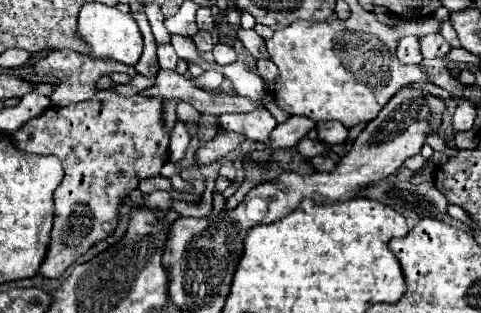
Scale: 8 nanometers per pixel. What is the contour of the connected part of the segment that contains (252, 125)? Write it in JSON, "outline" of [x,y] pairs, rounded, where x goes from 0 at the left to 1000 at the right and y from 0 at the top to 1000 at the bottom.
{"outline":[[[549,342],[528,348],[520,361],[478,361],[457,374],[457,399],[470,412],[482,412],[486,425],[503,425],[507,438],[536,450],[536,457],[561,457],[561,425],[578,399],[574,380],[553,355]]]}

